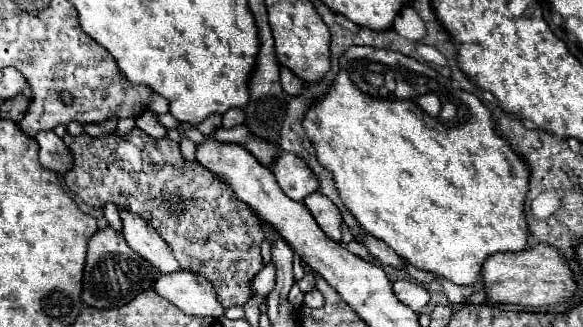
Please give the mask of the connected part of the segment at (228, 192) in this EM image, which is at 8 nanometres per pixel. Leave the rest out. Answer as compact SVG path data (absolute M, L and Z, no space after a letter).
M82 133L78 137L64 135L66 145L74 153L74 169L64 175L64 183L70 187L70 191L76 193L84 203L96 209L104 209L106 203L114 203L118 209L126 209L130 213L140 215L146 219L162 237L170 243L174 257L178 259L180 267L184 271L192 271L198 275L204 275L216 291L216 297L222 305L234 307L244 305L250 297L250 281L252 277L264 267L264 261L260 257L260 245L264 241L262 227L258 227L258 217L254 211L242 203L234 191L212 171L204 169L200 163L188 163L180 155L180 145L176 141L170 141L168 137L156 141L148 137L148 141L142 145L144 151L144 167L142 169L128 169L126 163L118 159L116 147L120 145L120 139L116 135L110 137L90 137L88 133Z

